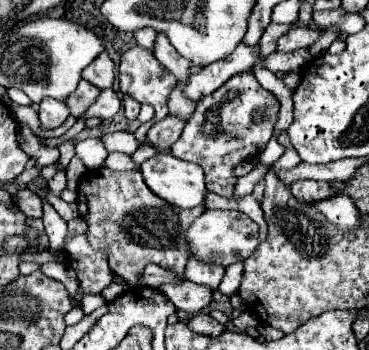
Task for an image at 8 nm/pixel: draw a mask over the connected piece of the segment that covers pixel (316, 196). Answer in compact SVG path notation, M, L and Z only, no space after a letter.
M298 180L298 182L292 182L290 192L294 192L294 196L298 200L304 200L304 202L324 200L324 198L328 198L328 196L334 194L332 188L330 188L330 184L316 182L316 180Z

